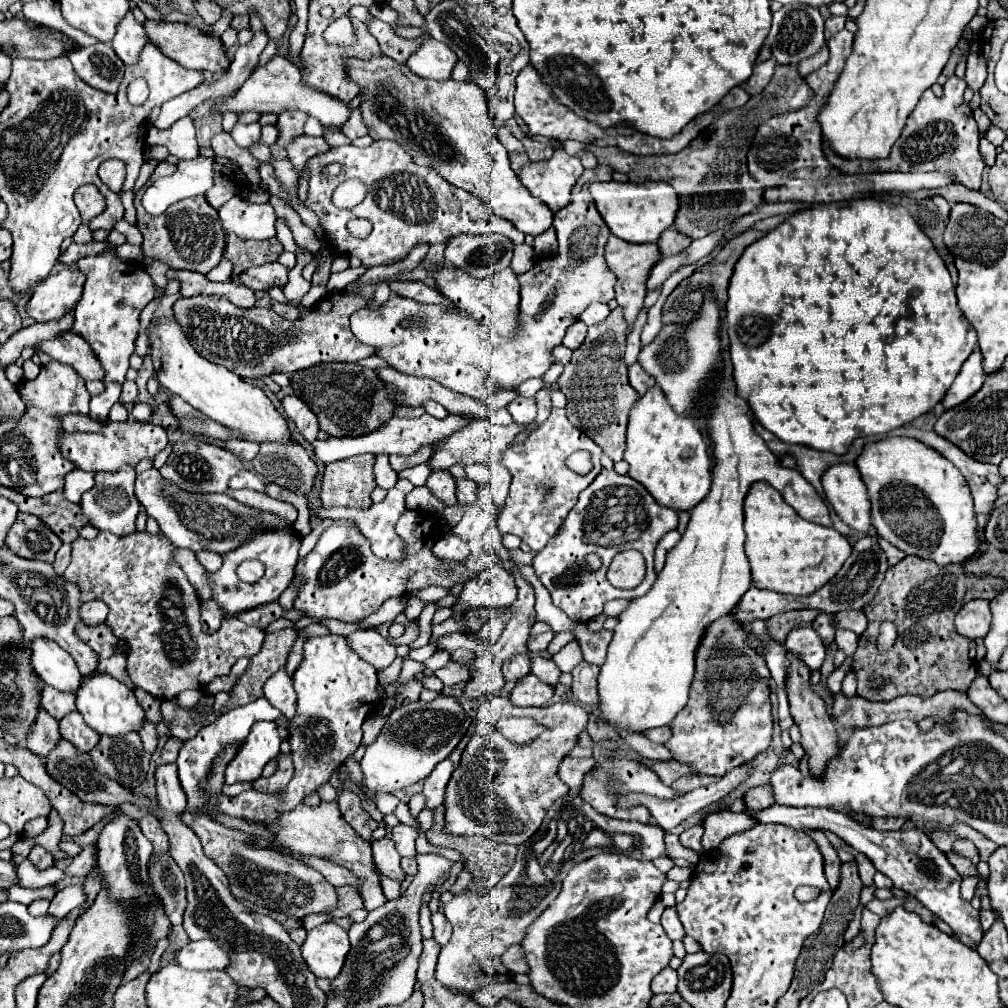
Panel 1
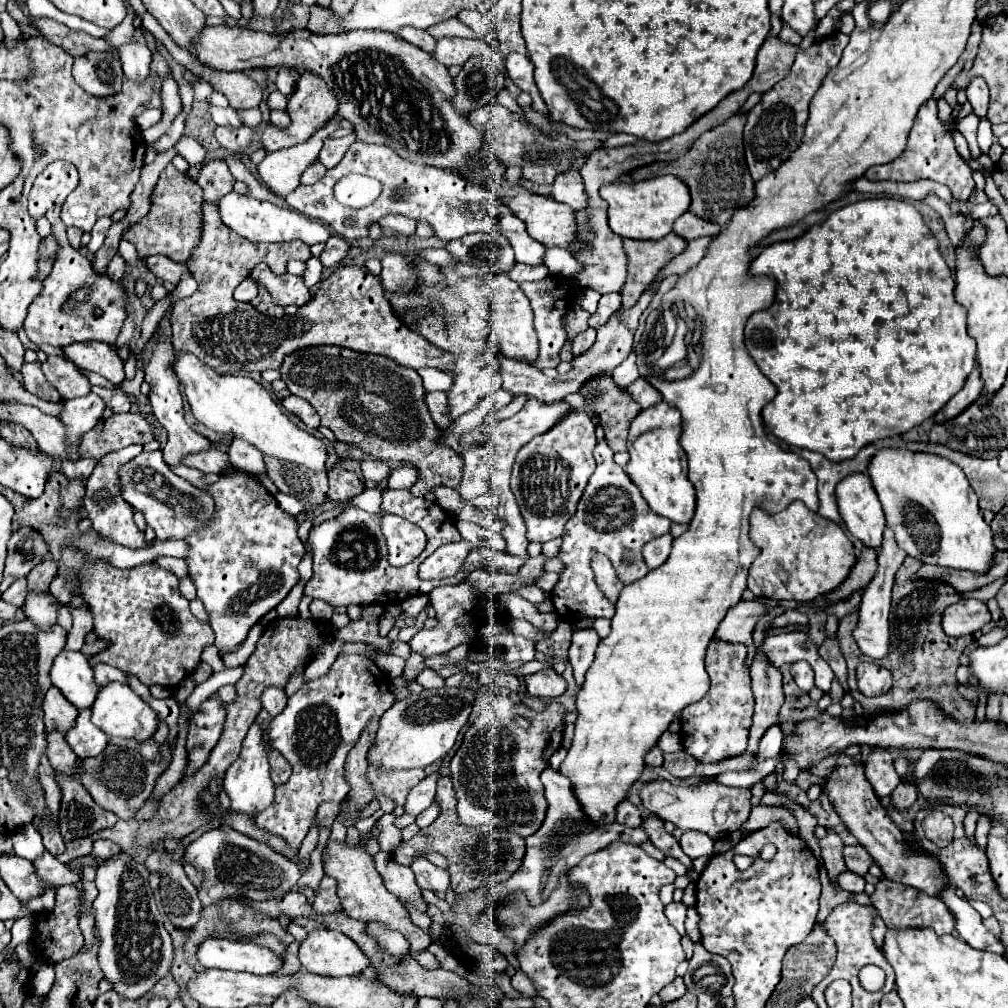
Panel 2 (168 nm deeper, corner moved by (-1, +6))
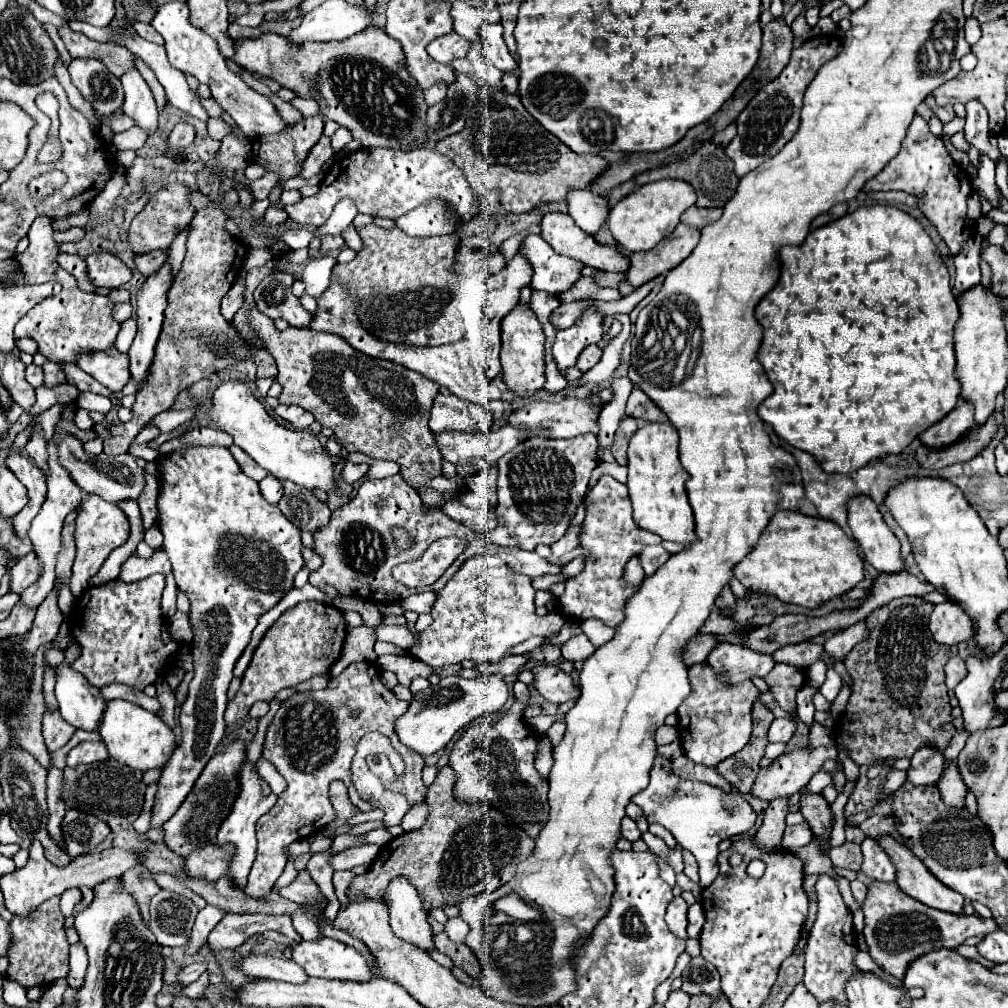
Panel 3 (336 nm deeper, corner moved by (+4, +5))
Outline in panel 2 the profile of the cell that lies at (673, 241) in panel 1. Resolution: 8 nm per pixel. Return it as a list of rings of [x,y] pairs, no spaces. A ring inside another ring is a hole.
[[[684,212],[676,222],[674,222],[674,232],[684,238],[686,242],[694,240],[694,238],[700,238],[700,236],[716,236],[720,232],[720,226],[718,224],[712,224],[712,222],[704,222],[700,218],[696,218],[694,214],[690,212]]]

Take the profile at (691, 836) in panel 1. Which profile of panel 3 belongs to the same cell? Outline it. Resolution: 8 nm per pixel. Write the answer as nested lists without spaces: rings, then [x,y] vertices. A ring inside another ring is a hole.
[[[683,851],[683,857],[685,857],[685,869],[683,869],[683,873],[691,879],[691,881],[699,881],[699,873],[697,873],[697,861],[695,861],[695,857],[689,853],[689,851]]]

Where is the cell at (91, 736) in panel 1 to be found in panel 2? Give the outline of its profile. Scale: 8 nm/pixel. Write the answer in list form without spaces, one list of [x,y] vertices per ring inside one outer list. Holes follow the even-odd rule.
[[[90,710],[78,712],[76,726],[66,734],[66,740],[80,760],[98,756],[108,744],[108,736],[90,722]]]

